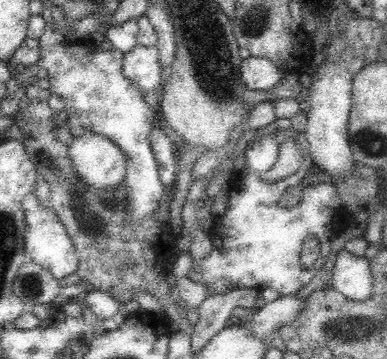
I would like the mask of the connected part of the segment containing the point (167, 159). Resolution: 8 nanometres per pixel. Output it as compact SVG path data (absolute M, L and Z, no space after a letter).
M153 127L149 133L149 142L159 169L160 181L166 186L174 186L176 179L176 158L174 145L163 128Z

